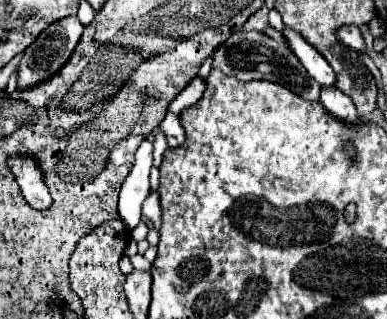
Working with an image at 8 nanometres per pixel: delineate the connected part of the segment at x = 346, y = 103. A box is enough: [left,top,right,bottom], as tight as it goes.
[320,87,360,125]

